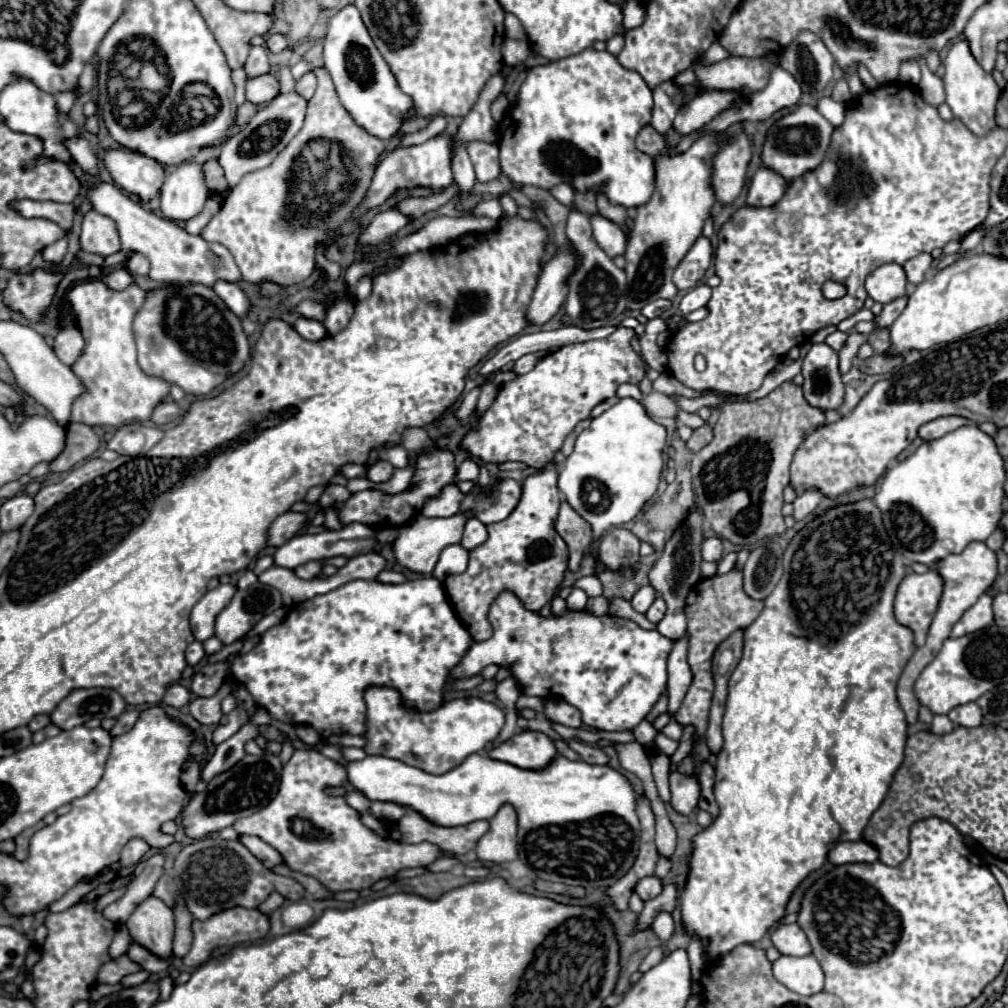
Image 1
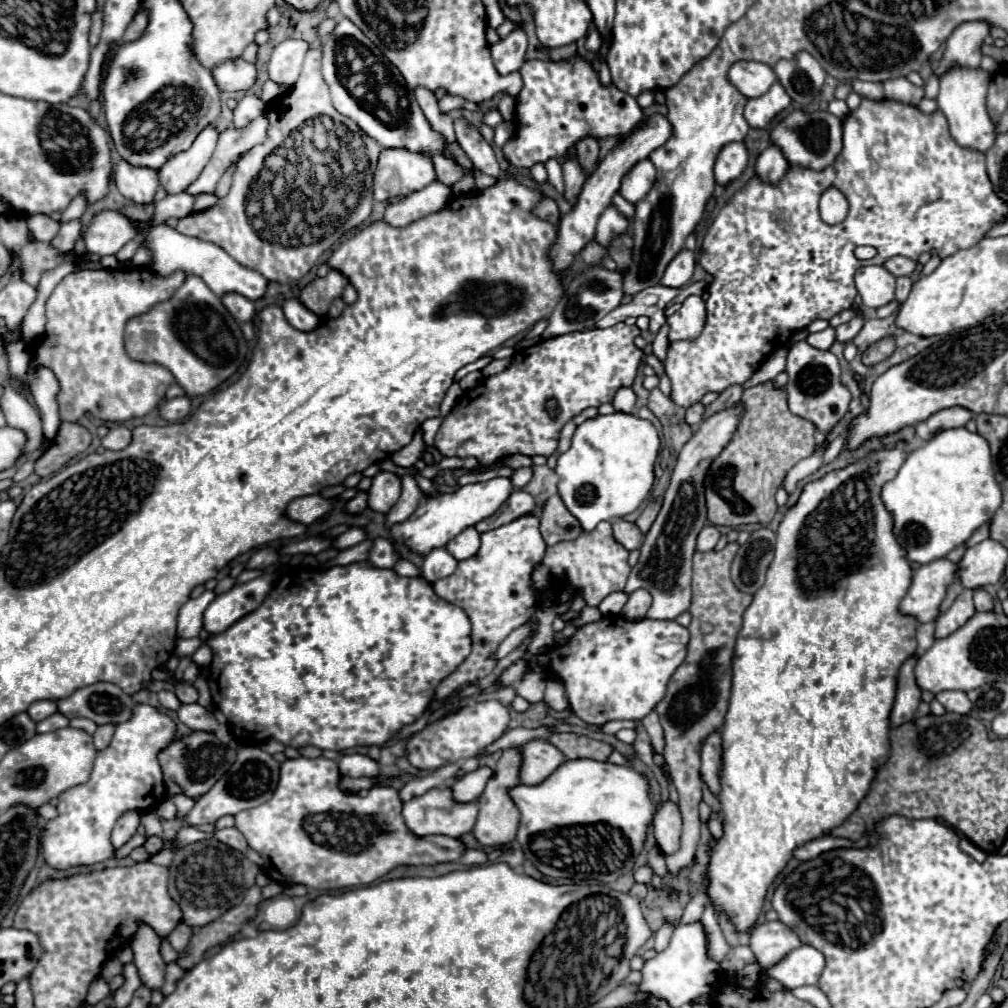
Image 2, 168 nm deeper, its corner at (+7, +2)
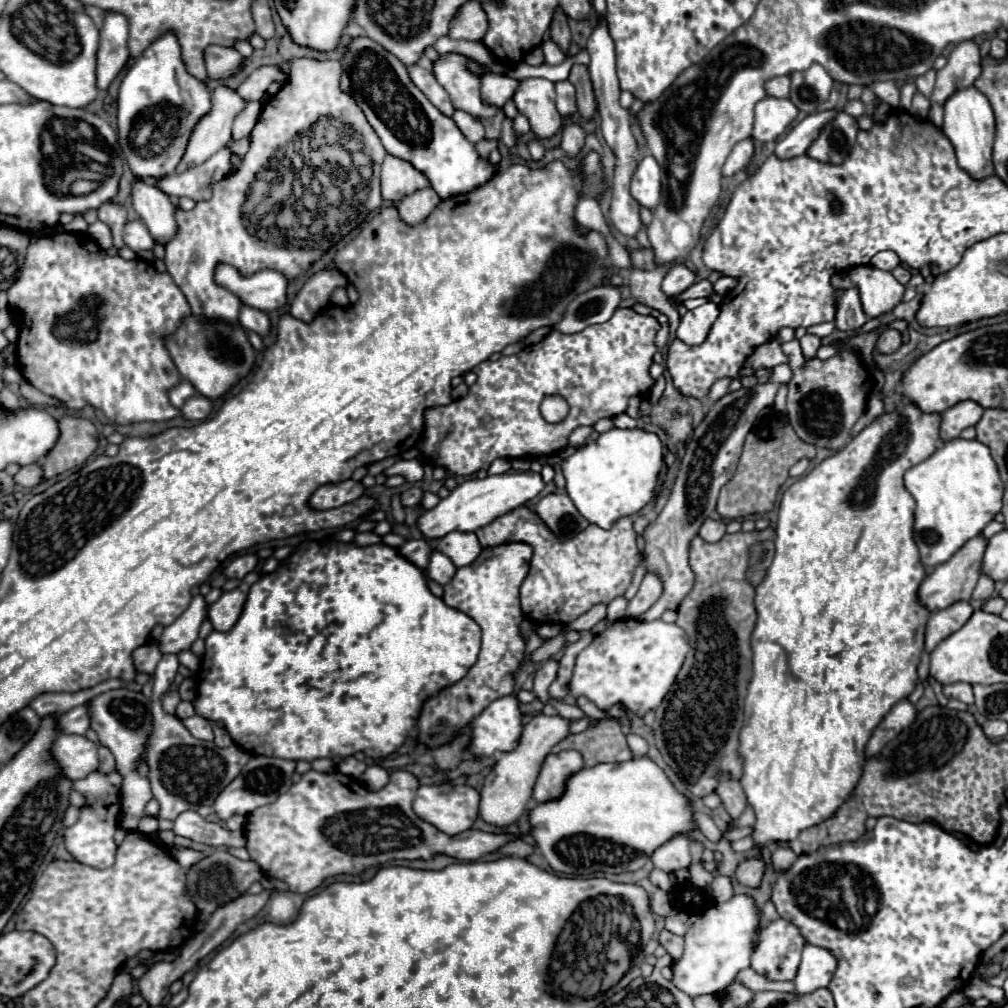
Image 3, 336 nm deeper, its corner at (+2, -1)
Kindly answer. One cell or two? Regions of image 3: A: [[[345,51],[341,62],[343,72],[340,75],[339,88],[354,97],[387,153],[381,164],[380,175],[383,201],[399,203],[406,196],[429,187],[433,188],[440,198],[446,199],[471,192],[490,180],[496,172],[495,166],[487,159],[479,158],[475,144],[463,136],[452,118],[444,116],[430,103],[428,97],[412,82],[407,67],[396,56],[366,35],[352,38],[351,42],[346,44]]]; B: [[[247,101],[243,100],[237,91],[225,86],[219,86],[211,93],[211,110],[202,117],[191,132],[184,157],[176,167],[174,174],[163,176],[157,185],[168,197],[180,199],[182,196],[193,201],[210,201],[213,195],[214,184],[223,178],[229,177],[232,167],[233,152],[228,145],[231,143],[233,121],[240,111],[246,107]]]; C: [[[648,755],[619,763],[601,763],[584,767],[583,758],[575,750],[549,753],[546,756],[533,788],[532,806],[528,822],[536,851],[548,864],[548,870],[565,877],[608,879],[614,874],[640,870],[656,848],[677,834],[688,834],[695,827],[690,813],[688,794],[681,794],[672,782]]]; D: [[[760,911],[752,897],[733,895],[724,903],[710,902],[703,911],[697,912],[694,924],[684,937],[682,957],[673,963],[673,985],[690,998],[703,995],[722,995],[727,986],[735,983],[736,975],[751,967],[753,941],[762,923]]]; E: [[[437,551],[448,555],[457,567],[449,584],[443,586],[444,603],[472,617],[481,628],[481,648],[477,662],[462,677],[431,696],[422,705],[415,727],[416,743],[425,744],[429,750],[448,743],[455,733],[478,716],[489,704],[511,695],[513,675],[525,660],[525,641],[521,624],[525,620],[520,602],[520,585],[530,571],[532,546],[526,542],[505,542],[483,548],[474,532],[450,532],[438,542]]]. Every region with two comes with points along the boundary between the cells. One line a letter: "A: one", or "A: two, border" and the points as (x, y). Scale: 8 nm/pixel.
A: two, border (387, 154), (391, 153), (409, 161), (426, 177), (431, 186)
B: two, border (227, 146), (222, 147), (204, 161), (188, 167), (184, 171), (175, 173)
C: two, border (583, 767), (575, 771), (563, 783), (563, 789), (557, 798), (534, 803)
D: one
E: two, border (483, 548), (479, 556), (472, 563), (457, 568)

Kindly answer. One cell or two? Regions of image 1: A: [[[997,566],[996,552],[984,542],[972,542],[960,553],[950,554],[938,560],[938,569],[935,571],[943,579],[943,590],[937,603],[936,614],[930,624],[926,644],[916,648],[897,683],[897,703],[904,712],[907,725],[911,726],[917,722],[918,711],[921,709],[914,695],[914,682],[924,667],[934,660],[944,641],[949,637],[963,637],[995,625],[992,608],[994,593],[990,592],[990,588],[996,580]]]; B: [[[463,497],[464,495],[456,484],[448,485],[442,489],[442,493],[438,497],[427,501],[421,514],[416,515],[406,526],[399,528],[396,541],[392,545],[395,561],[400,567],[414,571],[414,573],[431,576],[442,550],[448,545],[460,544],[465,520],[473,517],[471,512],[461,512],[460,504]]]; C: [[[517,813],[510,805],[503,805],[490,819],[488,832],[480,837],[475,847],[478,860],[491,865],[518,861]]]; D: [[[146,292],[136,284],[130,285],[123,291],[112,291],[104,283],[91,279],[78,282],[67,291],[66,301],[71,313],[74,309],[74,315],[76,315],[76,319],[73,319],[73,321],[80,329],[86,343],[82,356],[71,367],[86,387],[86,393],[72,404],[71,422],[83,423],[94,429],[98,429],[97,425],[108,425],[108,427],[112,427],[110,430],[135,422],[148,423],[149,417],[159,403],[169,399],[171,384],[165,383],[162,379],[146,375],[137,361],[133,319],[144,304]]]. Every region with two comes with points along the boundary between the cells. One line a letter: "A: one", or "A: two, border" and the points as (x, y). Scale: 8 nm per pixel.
A: two, border (989, 591), (984, 592), (953, 624), (950, 631), (951, 636)
B: two, border (460, 512), (444, 517), (428, 517), (421, 514)
C: one
D: one

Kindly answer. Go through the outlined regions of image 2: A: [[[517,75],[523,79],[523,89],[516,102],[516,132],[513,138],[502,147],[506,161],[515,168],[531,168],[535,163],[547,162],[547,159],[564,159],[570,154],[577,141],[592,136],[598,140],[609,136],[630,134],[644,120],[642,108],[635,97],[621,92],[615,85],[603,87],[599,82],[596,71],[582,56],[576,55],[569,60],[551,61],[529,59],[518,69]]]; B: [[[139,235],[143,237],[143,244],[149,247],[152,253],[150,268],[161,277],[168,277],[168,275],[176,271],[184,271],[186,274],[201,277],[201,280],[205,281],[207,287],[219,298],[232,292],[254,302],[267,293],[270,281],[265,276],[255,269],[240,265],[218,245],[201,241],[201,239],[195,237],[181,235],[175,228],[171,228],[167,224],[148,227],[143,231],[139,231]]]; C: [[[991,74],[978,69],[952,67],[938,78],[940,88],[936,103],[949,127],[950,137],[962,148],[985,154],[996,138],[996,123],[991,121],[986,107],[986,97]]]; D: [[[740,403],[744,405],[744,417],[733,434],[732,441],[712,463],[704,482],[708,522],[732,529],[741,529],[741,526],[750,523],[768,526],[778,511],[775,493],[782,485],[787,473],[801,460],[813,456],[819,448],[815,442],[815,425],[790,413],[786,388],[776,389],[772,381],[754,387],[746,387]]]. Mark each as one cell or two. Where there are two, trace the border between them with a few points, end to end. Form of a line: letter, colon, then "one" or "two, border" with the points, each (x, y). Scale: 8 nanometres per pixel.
A: one
B: one
C: one
D: one

